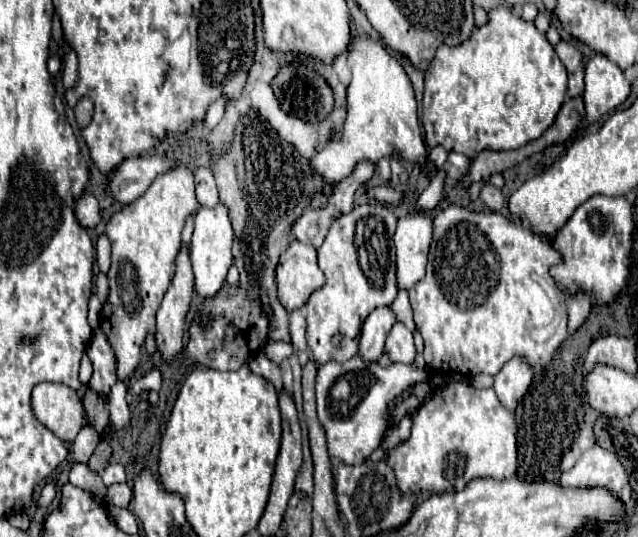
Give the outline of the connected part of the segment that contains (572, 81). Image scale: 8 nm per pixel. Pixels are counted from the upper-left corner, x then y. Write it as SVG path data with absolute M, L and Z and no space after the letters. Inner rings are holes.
M559 41L559 47L555 45L555 51L559 51L559 59L569 73L569 95L571 97L581 95L583 93L583 77L585 77L583 53L571 41Z

